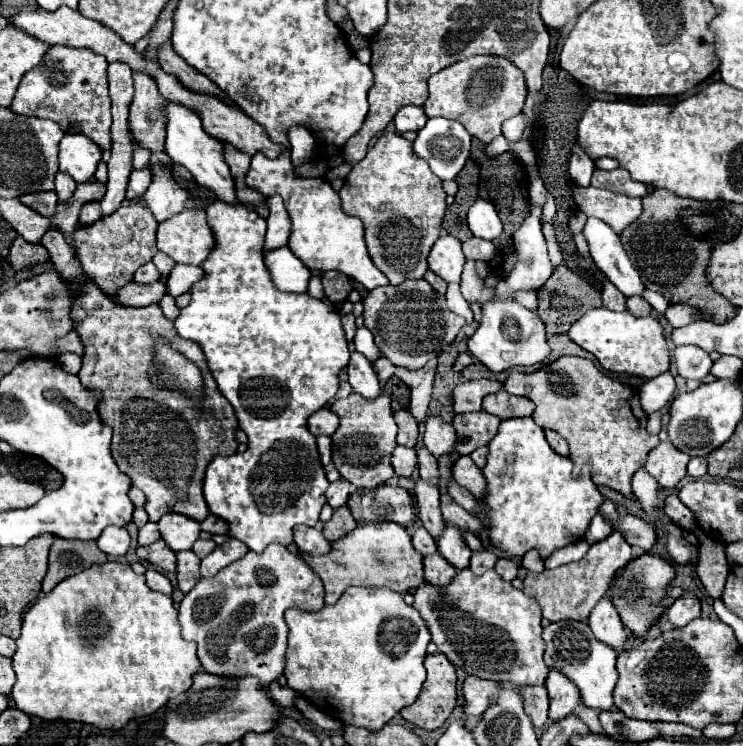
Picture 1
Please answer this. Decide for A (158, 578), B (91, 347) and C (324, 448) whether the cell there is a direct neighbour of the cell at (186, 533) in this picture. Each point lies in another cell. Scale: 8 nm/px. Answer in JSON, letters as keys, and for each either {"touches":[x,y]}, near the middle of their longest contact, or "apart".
{"A":"apart","B":{"touches":[180,514]},"C":"apart"}

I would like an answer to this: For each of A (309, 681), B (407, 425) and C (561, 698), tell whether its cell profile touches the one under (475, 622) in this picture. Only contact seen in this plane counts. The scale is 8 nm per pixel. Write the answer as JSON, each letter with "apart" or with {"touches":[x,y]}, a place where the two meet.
{"A":{"touches":[423,620]},"B":"apart","C":{"touches":[547,675]}}

